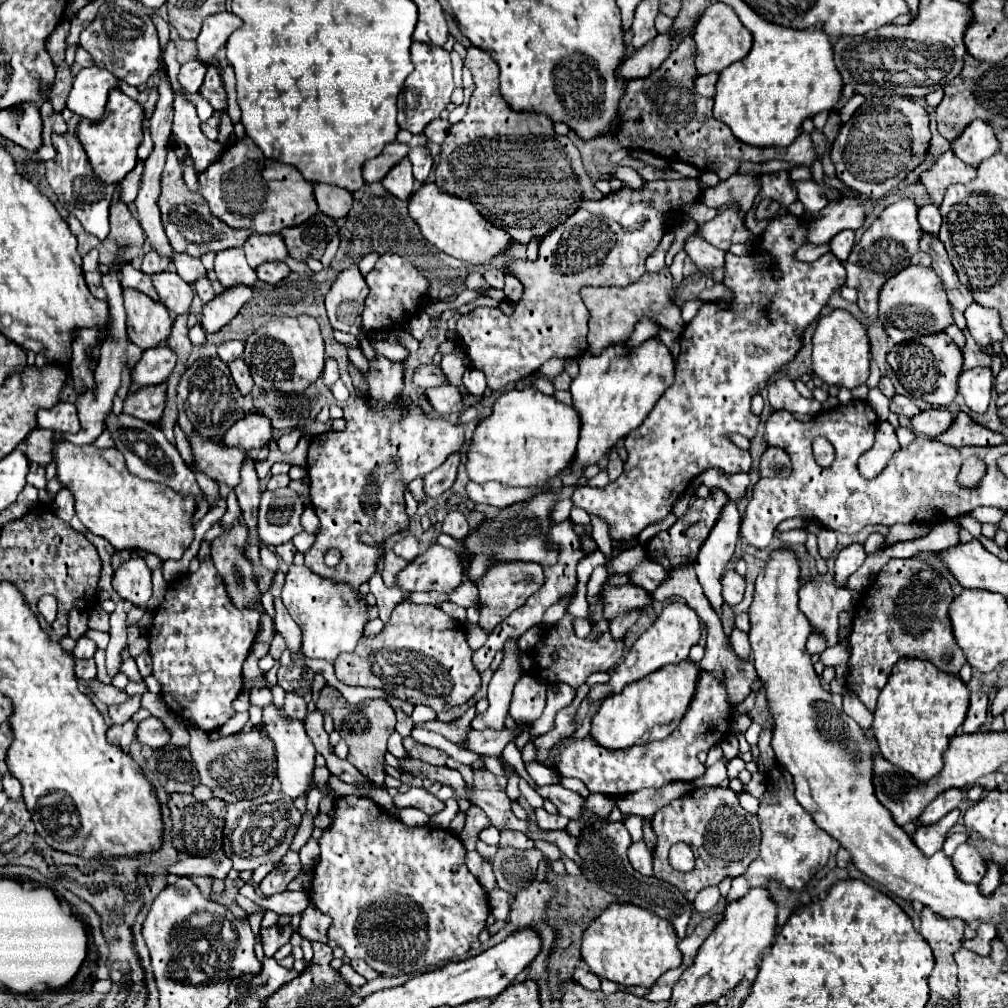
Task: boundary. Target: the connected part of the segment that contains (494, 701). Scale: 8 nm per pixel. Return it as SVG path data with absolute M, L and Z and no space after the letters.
M510 640L504 646L504 662L494 672L490 686L488 686L490 708L486 710L486 714L480 714L480 716L474 718L472 726L476 730L482 730L482 728L500 730L500 728L504 728L504 718L508 714L512 688L514 688L516 680L522 676L522 670L520 670L520 664L518 664L520 654L522 654L522 650L518 648L518 640Z

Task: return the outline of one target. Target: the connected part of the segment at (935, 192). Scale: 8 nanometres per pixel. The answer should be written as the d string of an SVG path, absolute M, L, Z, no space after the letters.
M948 150L936 160L936 164L930 170L922 172L920 182L926 186L934 204L940 206L944 192L950 184L954 184L954 182L968 184L974 178L976 178L976 168L964 164L952 150Z

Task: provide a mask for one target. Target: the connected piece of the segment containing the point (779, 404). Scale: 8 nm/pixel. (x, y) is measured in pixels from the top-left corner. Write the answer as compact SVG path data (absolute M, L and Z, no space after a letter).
M780 378L768 388L768 402L774 410L788 410L792 414L810 414L816 416L822 410L822 404L818 400L806 400L798 394L794 388L794 382L790 378Z

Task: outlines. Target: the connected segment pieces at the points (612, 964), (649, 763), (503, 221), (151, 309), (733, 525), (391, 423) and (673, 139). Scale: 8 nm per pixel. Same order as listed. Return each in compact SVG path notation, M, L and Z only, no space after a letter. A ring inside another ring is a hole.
M612 904L590 924L582 940L582 958L590 966L590 972L600 978L620 986L644 988L652 988L664 972L682 964L678 936L672 924L634 904Z
M700 672L700 680L696 686L696 696L678 724L678 728L662 742L652 742L648 746L630 746L622 750L608 750L600 746L594 738L586 736L582 740L564 740L560 754L556 756L556 772L566 778L578 778L586 784L590 792L600 792L606 796L622 796L632 794L642 788L662 788L670 782L694 780L706 772L704 764L698 762L698 752L708 752L714 744L718 744L732 716L732 706L728 704L726 690L720 680L716 680L708 672Z
M472 46L464 64L470 68L476 88L464 120L450 126L442 144L436 186L470 200L488 222L506 230L514 242L528 244L532 238L542 240L572 216L582 200L600 200L602 194L586 174L578 148L566 136L554 134L554 124L546 116L522 114L506 106L498 84L498 64L488 52ZM510 180L518 180L518 196L514 198L504 196L508 194L506 184ZM498 182L504 182L504 186L494 186Z
M124 290L124 306L126 306L126 330L128 340L142 350L154 348L170 336L172 320L164 304L154 302L136 290Z
M728 502L724 506L720 520L716 522L714 530L710 532L706 544L698 554L698 564L694 564L698 582L704 588L704 594L718 616L722 616L722 604L724 604L720 578L734 554L734 548L740 536L738 530L740 530L740 512L736 504Z
M376 354L374 360L370 360L368 372L360 372L352 362L348 364L350 378L356 388L356 400L350 402L344 408L344 420L346 428L342 432L324 432L310 440L308 448L308 478L310 478L310 498L316 506L316 514L320 518L320 532L316 536L316 544L310 552L306 552L306 566L320 574L322 578L332 578L344 584L350 584L354 590L360 588L360 584L368 582L370 576L376 572L376 564L380 558L378 548L366 546L360 542L360 532L370 532L374 542L378 546L386 544L394 534L408 530L408 514L406 514L406 502L404 502L404 490L406 484L412 482L418 476L426 476L428 472L436 470L446 462L446 458L454 452L458 452L464 444L464 428L460 424L446 422L444 418L430 418L426 412L418 410L416 406L408 406L406 412L402 408L394 406L404 390L404 362L394 362L384 358L382 354ZM368 400L376 400L378 406L370 406ZM330 548L338 548L342 552L342 562L334 568L324 564L324 554Z
M684 38L672 54L654 70L648 78L630 80L626 84L626 94L620 100L620 124L614 138L628 150L644 150L666 158L668 162L688 162L698 170L716 172L720 180L730 178L742 162L770 162L788 160L802 166L812 166L816 152L810 134L802 132L790 146L784 148L752 148L732 136L728 126L716 122L712 116L712 98L704 98L694 90L698 78L694 68L696 42L694 38Z

